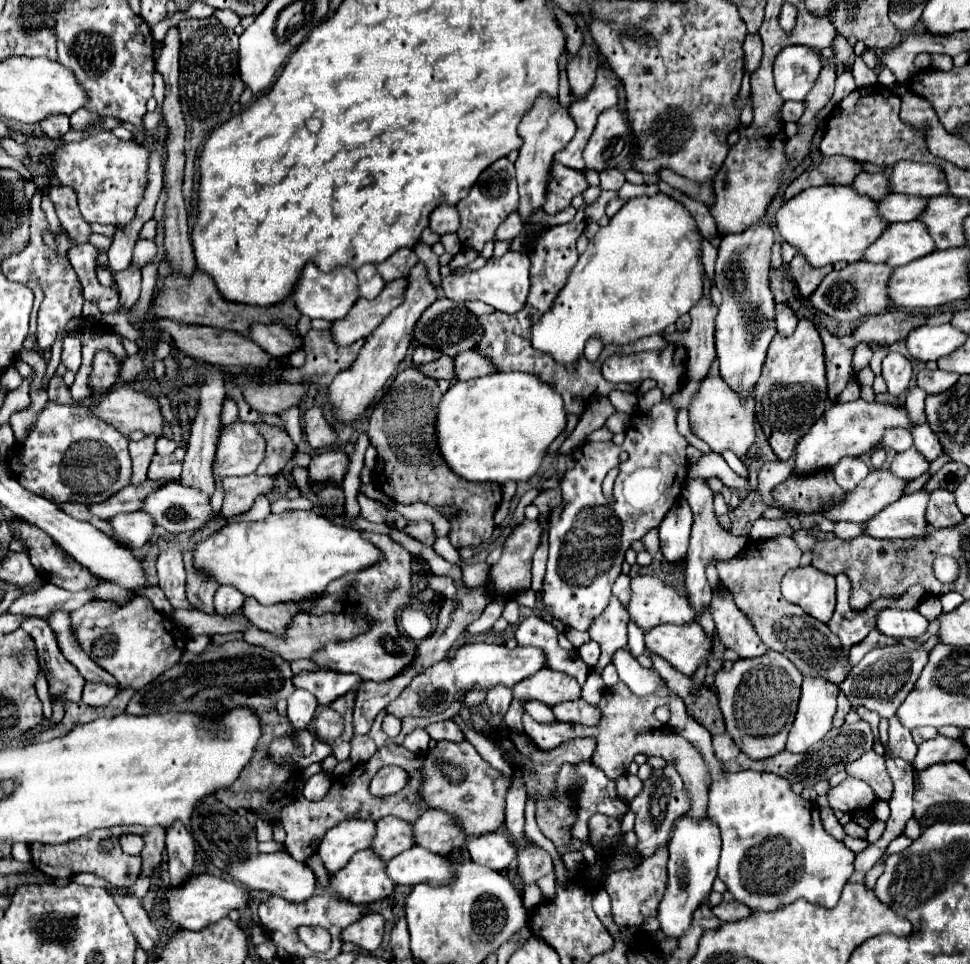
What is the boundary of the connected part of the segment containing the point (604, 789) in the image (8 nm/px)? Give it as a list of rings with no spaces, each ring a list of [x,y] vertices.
[[[580,762],[580,764],[562,764],[560,772],[554,780],[554,792],[552,800],[558,800],[562,796],[568,796],[576,804],[576,824],[572,824],[570,832],[578,840],[588,840],[588,818],[596,812],[606,816],[624,816],[628,812],[628,806],[618,798],[616,784],[610,780],[600,768],[596,768],[592,762]]]

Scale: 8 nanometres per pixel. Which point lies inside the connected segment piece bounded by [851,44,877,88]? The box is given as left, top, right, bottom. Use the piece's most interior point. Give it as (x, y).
(863, 76)

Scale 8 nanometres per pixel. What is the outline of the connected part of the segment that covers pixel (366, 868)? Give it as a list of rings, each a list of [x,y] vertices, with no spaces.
[[[370,850],[356,852],[340,872],[330,874],[330,888],[342,900],[354,904],[376,902],[394,892],[394,884],[384,872],[384,862]]]

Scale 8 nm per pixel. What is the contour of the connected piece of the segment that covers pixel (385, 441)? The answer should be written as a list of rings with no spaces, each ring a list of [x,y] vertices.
[[[406,368],[388,386],[382,400],[378,400],[370,414],[368,438],[378,452],[378,460],[372,472],[372,484],[384,492],[390,500],[398,504],[422,502],[440,508],[454,508],[456,514],[448,518],[450,522],[450,542],[454,548],[478,546],[492,536],[494,512],[500,506],[502,490],[500,484],[476,484],[458,478],[448,470],[436,448],[434,422],[436,408],[442,392],[434,378],[424,376],[416,368]]]

